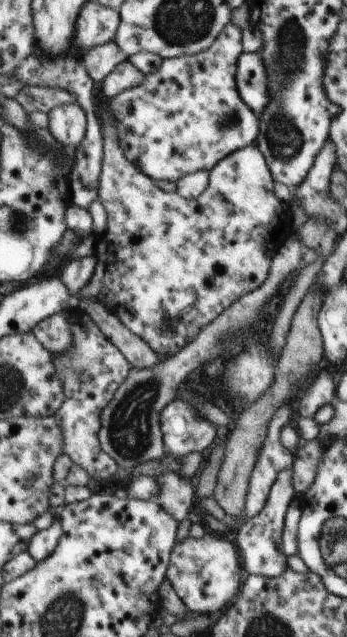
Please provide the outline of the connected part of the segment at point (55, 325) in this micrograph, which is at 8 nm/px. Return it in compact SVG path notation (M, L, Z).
M65 313L42 320L32 332L51 354L64 354L72 348L72 330Z

